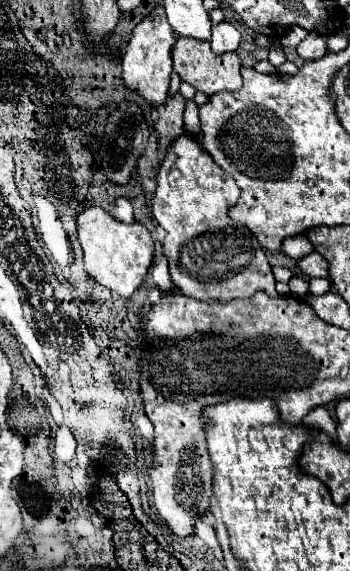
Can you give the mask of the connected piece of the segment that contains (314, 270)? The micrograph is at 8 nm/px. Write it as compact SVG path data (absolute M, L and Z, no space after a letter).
M311 252L307 254L305 258L299 260L299 268L303 270L305 276L313 278L313 276L319 276L319 278L327 278L329 276L329 262L319 254L319 252Z

